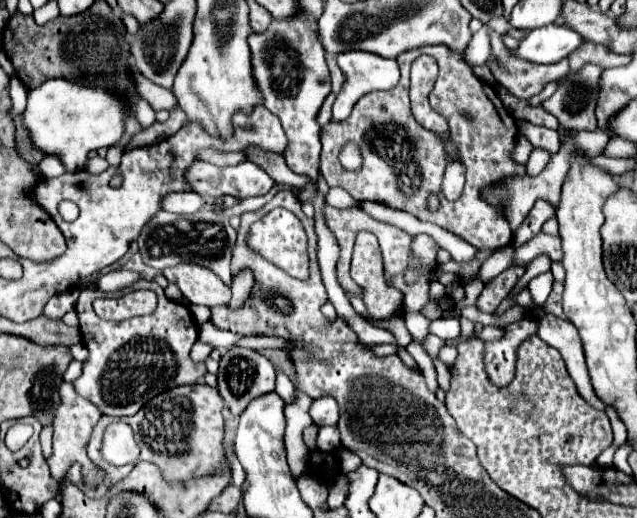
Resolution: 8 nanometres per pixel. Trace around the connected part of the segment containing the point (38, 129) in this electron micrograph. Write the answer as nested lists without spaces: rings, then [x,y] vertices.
[[[49,79],[41,87],[29,91],[23,121],[31,131],[37,149],[59,155],[65,163],[65,171],[81,171],[89,151],[111,147],[121,139],[129,115],[129,97],[123,93],[107,91],[105,87],[79,85],[67,79]]]

